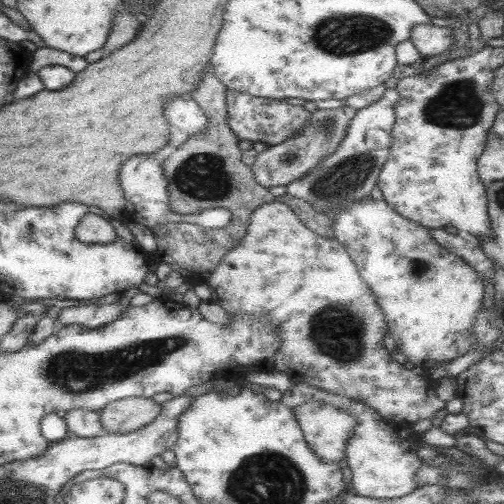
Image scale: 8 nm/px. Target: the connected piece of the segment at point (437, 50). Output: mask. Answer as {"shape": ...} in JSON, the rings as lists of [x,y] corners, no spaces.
{"shape":[[[431,23],[419,24],[409,30],[408,39],[415,45],[420,56],[435,56],[451,48],[453,33],[447,27],[439,27]]]}

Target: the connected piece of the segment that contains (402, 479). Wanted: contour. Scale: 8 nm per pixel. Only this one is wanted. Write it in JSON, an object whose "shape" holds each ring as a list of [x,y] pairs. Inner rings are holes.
{"shape":[[[294,384],[290,392],[282,394],[280,404],[291,410],[307,402],[322,402],[322,404],[337,405],[337,408],[347,411],[355,424],[345,444],[344,466],[351,471],[351,483],[347,491],[357,496],[365,496],[377,500],[391,500],[409,494],[415,488],[415,473],[422,466],[422,460],[393,431],[389,420],[379,416],[372,408],[351,399],[329,394],[323,390],[309,387],[305,384]]]}

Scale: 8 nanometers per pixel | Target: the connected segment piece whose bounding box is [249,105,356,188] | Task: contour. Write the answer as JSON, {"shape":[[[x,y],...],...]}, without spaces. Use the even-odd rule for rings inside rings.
{"shape":[[[343,105],[331,110],[315,109],[309,112],[301,131],[285,138],[283,142],[267,146],[265,150],[257,153],[253,164],[249,166],[255,181],[265,188],[271,188],[271,186],[285,186],[288,182],[305,175],[310,168],[315,167],[319,159],[331,155],[333,149],[341,143],[355,111],[355,109]]]}

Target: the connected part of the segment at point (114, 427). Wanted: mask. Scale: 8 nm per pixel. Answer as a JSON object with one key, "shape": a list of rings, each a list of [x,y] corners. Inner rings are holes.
{"shape":[[[137,397],[107,403],[97,412],[101,430],[107,433],[137,430],[157,416],[159,406],[160,404],[151,399]]]}

